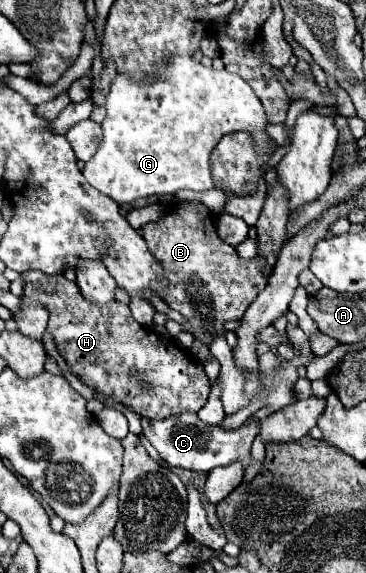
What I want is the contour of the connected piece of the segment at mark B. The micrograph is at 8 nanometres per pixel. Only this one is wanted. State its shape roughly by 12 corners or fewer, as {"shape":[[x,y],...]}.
{"shape":[[200,202],[144,224],[162,300],[198,342],[224,336],[268,284]]}

